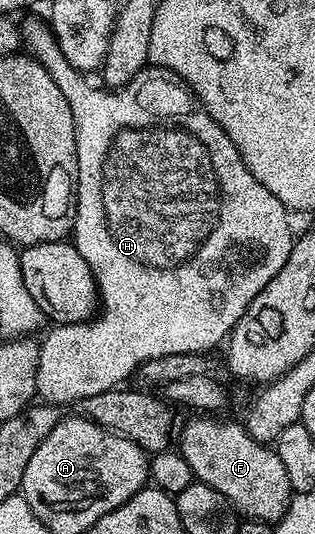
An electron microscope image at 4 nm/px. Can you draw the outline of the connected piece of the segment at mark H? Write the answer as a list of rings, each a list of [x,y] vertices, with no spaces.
[[[41,19],[41,21],[29,21],[26,25],[20,26],[21,36],[23,38],[24,48],[27,50],[28,56],[34,57],[41,66],[47,71],[47,75],[51,75],[51,79],[55,79],[55,87],[59,87],[59,91],[63,91],[63,99],[67,99],[67,107],[71,107],[71,119],[75,119],[75,151],[77,152],[77,175],[75,178],[75,212],[73,214],[73,232],[71,234],[71,244],[79,251],[79,255],[83,255],[83,259],[87,261],[87,267],[91,269],[91,275],[97,284],[97,296],[99,298],[100,309],[99,312],[92,319],[88,321],[80,321],[74,325],[59,325],[54,324],[53,330],[46,335],[45,338],[40,338],[39,341],[39,371],[37,372],[37,397],[42,402],[55,405],[58,407],[72,406],[79,399],[87,399],[91,395],[99,395],[108,389],[116,389],[122,383],[128,382],[133,376],[139,366],[147,360],[159,359],[160,356],[165,355],[183,355],[184,353],[193,354],[208,354],[208,349],[213,349],[217,344],[220,346],[222,342],[228,338],[229,333],[235,327],[235,323],[241,318],[245,308],[248,307],[252,297],[259,295],[259,291],[263,291],[263,287],[267,287],[267,283],[271,283],[271,279],[283,267],[283,263],[287,263],[287,259],[293,250],[293,243],[295,240],[295,232],[289,226],[289,217],[291,218],[290,210],[285,208],[283,203],[279,203],[279,199],[275,199],[275,195],[271,195],[271,191],[267,191],[267,187],[263,187],[263,183],[259,183],[255,179],[255,175],[251,175],[251,171],[247,171],[247,167],[241,161],[239,151],[235,147],[235,143],[231,143],[231,139],[227,139],[227,131],[223,131],[223,127],[219,127],[219,123],[215,123],[215,119],[202,106],[201,102],[193,96],[188,85],[185,84],[182,78],[178,77],[176,72],[172,69],[164,69],[161,65],[150,64],[148,67],[141,69],[139,75],[135,75],[135,79],[131,79],[131,83],[120,87],[100,87],[96,89],[93,85],[88,85],[86,74],[82,73],[80,69],[71,67],[71,63],[67,63],[67,59],[63,59],[63,51],[59,51],[59,43],[55,39],[52,29],[49,28],[48,20]]]

